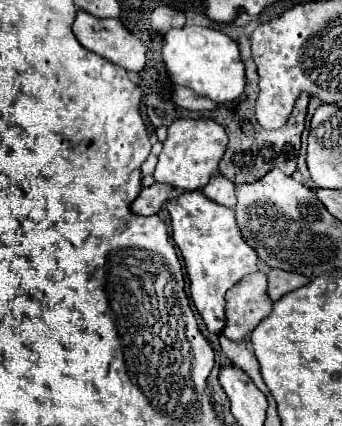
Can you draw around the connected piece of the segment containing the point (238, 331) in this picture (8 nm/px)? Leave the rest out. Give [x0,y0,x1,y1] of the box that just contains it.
[223,272,273,342]

